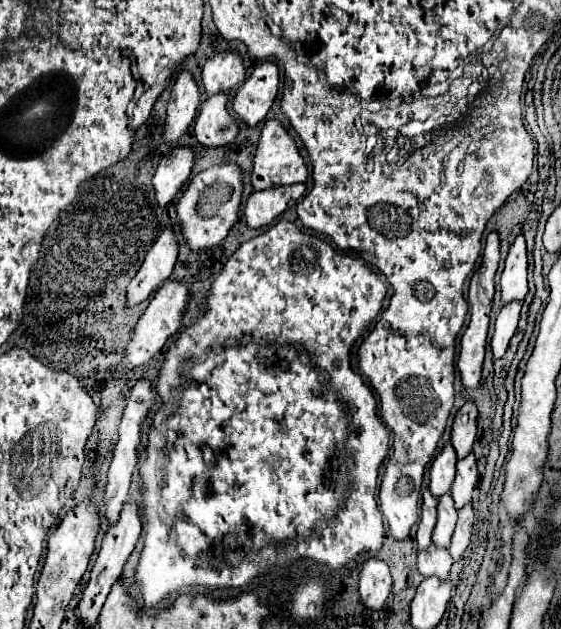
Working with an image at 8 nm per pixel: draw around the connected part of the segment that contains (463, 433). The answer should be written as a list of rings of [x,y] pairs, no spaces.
[[[465,402],[457,412],[451,428],[451,446],[455,448],[457,460],[465,458],[471,452],[471,444],[477,434],[477,406]]]

